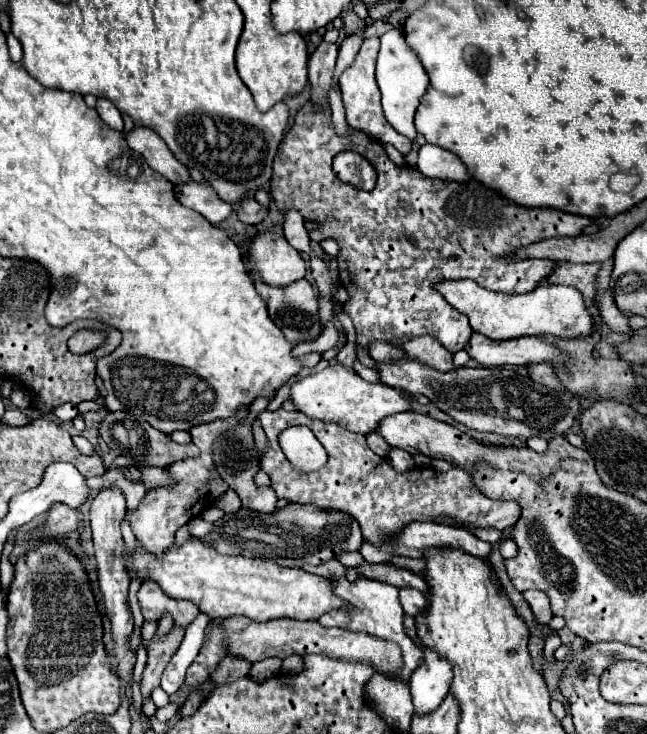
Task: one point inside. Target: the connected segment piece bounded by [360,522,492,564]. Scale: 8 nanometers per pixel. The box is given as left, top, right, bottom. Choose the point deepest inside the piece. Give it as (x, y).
(415, 539)

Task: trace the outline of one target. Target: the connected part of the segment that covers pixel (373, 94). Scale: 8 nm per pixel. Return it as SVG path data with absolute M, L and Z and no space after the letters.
M366 38L356 60L352 62L350 68L344 70L344 74L340 76L340 90L342 90L342 98L344 98L344 108L346 108L346 120L348 126L362 130L364 134L372 136L374 140L382 142L382 144L392 144L400 154L408 154L412 142L406 136L400 136L384 118L382 114L382 106L380 106L380 90L374 78L374 64L376 64L376 52L378 52L378 38Z

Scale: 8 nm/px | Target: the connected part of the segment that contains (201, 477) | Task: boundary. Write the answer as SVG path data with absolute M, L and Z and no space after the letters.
M240 406L238 412L230 418L222 418L222 420L214 420L210 424L202 424L202 426L194 426L190 430L192 442L200 448L200 456L198 458L186 458L180 460L176 464L172 464L172 468L168 468L170 476L178 478L178 486L176 488L156 488L156 490L148 490L148 494L144 496L142 504L136 508L136 512L128 512L126 518L130 520L130 526L136 534L136 538L148 548L148 552L160 556L160 552L164 552L164 548L168 544L172 544L174 540L174 532L188 524L192 518L200 516L204 508L208 508L208 504L214 502L216 496L220 496L228 484L220 478L220 474L216 472L216 464L212 460L212 446L216 442L218 436L222 436L224 432L228 432L230 428L234 428L236 424L240 424L242 420L248 418L248 408Z

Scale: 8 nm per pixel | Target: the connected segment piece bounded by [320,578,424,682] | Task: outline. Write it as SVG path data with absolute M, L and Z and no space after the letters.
M332 578L334 580L334 588L336 594L340 598L344 598L348 604L352 604L350 608L340 608L340 610L332 610L326 612L324 616L320 616L320 624L322 626L332 626L332 628L344 628L350 632L366 632L370 636L382 638L386 642L394 642L400 646L402 650L402 668L398 670L398 680L408 682L412 672L424 662L424 650L418 648L404 632L402 620L404 620L404 610L400 604L400 596L398 596L398 588L392 588L388 584L380 584L380 582L372 582L372 580L356 580L354 584L350 584L346 578Z

